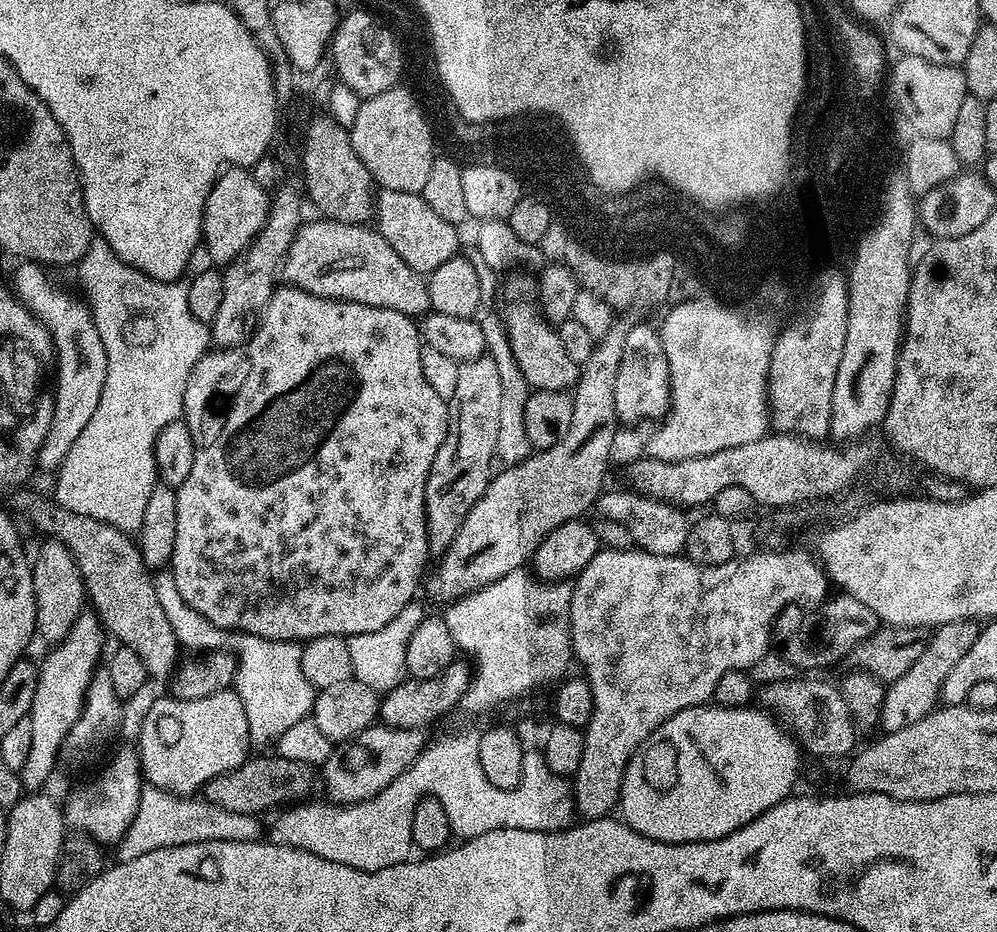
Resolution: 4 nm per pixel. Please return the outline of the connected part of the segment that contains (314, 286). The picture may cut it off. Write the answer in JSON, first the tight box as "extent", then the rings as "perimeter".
{"extent":[282,219,432,318],"perimeter":[[[315,219],[301,224],[284,259],[282,276],[291,287],[301,288],[311,296],[348,300],[351,304],[394,310],[413,318],[423,317],[432,308],[427,279],[406,266],[398,258],[398,250],[375,227]]]}

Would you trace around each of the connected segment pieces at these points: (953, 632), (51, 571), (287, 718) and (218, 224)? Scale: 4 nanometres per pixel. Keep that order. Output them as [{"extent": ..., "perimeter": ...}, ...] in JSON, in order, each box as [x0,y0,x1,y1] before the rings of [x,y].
[{"extent":[879,620,980,733],"perimeter":[[[970,620],[946,622],[935,629],[928,637],[926,650],[922,650],[922,658],[918,658],[902,678],[885,687],[879,727],[884,727],[885,733],[897,732],[930,715],[940,700],[940,687],[946,682],[946,676],[958,666],[958,662],[962,662],[966,650],[970,650],[979,637],[980,628]]]},{"extent":[31,538,86,646],"perimeter":[[[48,538],[45,544],[37,550],[36,556],[31,561],[32,585],[34,586],[34,602],[36,603],[36,636],[44,639],[48,646],[55,646],[66,638],[66,634],[74,626],[74,622],[86,608],[86,593],[84,580],[80,576],[80,568],[74,562],[70,550],[61,540]]]},{"extent":[230,634,317,745],"perimeter":[[[240,634],[230,644],[236,653],[236,683],[234,690],[246,710],[249,745],[264,744],[268,740],[268,720],[291,722],[306,716],[306,702],[316,699],[317,689],[306,682],[302,674],[301,645],[291,640],[267,640],[261,636]]]},{"extent":[202,166,269,266],"perimeter":[[[229,166],[217,176],[204,207],[202,248],[208,251],[213,265],[227,266],[235,256],[242,255],[252,245],[252,240],[262,230],[268,218],[269,189],[254,182],[251,171],[239,166]]]}]

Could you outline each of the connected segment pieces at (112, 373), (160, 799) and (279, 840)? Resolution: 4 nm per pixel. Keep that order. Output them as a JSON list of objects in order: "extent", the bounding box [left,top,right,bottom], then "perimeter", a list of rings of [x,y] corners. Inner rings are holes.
[{"extent":[54,239,210,534],"perimeter":[[[92,239],[86,254],[82,254],[79,264],[75,265],[74,272],[80,279],[81,289],[79,288],[79,291],[92,312],[94,326],[98,326],[102,346],[106,346],[106,382],[102,386],[102,398],[98,398],[98,406],[94,409],[94,415],[91,416],[90,422],[86,422],[86,430],[82,430],[82,434],[78,434],[78,442],[74,442],[74,446],[70,446],[70,454],[66,454],[62,466],[55,473],[56,496],[54,495],[54,500],[61,508],[70,510],[74,514],[86,514],[86,518],[98,518],[118,530],[136,534],[139,533],[142,526],[142,514],[146,510],[146,501],[150,499],[150,490],[154,490],[154,486],[158,483],[156,463],[154,462],[154,442],[158,438],[162,426],[170,426],[170,422],[181,419],[184,410],[186,382],[190,378],[194,366],[204,357],[204,353],[209,351],[210,328],[209,325],[203,324],[198,318],[194,318],[194,314],[188,305],[187,283],[180,280],[155,280],[150,278],[144,272],[138,271],[132,264],[122,262],[122,258],[118,258],[114,254],[114,250],[110,250],[110,246],[104,240]]]},{"extent":[115,787,217,862],"perimeter":[[[141,787],[140,801],[134,814],[134,820],[130,822],[120,843],[115,845],[115,859],[119,862],[130,862],[134,858],[142,858],[142,854],[150,854],[150,850],[162,850],[170,846],[217,839],[217,809],[211,806],[199,808],[198,805],[192,803],[196,802],[188,798],[181,798],[161,788]]]},{"extent":[271,728,574,870],"perimeter":[[[468,728],[438,737],[425,747],[405,772],[398,774],[398,778],[386,786],[386,790],[361,804],[323,808],[320,804],[304,802],[289,807],[281,811],[284,813],[273,822],[271,843],[310,850],[310,854],[354,866],[354,870],[386,870],[386,866],[403,864],[413,855],[414,810],[425,796],[442,802],[452,831],[460,838],[486,834],[499,828],[530,830],[538,826],[542,832],[563,829],[568,822],[564,820],[574,816],[574,788],[565,777],[549,770],[543,751],[525,751],[518,786],[504,792],[490,783],[482,770],[482,762],[478,758],[479,741],[480,732],[471,732]],[[556,792],[560,792],[560,800],[556,800]]]}]

